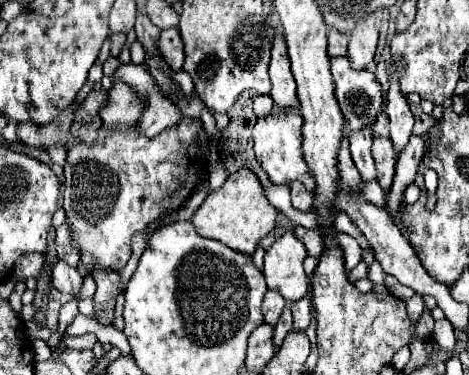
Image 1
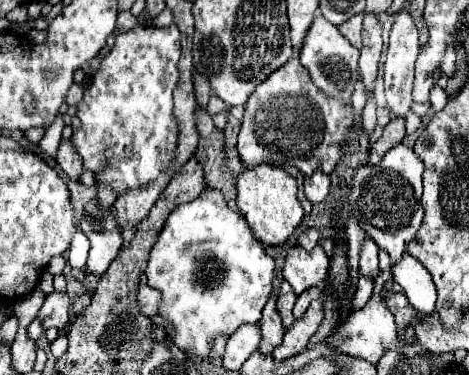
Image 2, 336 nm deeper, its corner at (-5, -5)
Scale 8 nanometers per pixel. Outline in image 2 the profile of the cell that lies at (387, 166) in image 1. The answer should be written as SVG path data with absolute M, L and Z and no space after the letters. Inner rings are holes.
M404 118L390 120L390 124L384 128L384 134L380 136L380 140L370 148L370 164L378 164L390 148L394 148L402 142L404 134L406 134Z

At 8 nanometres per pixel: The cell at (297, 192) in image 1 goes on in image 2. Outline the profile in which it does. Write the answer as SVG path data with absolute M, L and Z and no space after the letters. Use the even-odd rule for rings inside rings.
M314 172L312 176L304 178L304 194L312 204L322 202L330 190L330 176L324 172Z

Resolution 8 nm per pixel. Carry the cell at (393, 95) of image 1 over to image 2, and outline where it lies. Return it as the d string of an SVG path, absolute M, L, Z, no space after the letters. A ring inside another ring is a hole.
M404 10L398 14L392 32L390 32L390 44L386 52L384 62L384 88L386 88L386 100L390 108L392 118L404 118L412 108L412 86L414 86L414 62L418 56L418 30L414 26L414 20Z

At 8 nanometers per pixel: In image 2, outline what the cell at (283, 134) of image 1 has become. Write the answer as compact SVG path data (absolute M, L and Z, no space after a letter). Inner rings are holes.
M290 58L250 94L236 148L248 166L262 160L272 160L280 166L294 166L304 176L314 174L318 168L330 174L344 152L342 142L346 140L350 126L352 106L326 98L326 94L312 84L300 60Z

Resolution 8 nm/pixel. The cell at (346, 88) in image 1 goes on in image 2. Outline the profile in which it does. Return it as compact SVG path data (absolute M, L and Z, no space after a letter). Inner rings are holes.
M318 14L310 26L310 34L306 36L306 46L302 46L302 54L298 58L302 66L310 72L312 82L328 98L350 102L350 96L358 82L358 54L360 52L338 32L338 28Z

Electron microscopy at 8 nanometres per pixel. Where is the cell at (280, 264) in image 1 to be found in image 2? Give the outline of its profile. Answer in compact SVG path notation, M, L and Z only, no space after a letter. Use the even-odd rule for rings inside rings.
M292 246L286 254L282 268L284 280L292 286L294 294L302 294L312 286L322 286L328 276L330 258L320 246L306 252L302 246Z

